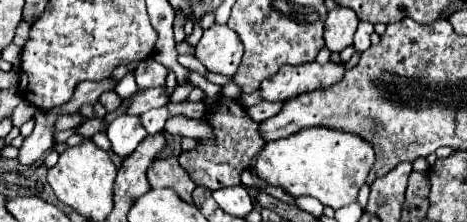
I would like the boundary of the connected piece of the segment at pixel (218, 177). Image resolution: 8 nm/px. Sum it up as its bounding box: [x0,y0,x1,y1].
[179,100,265,192]

